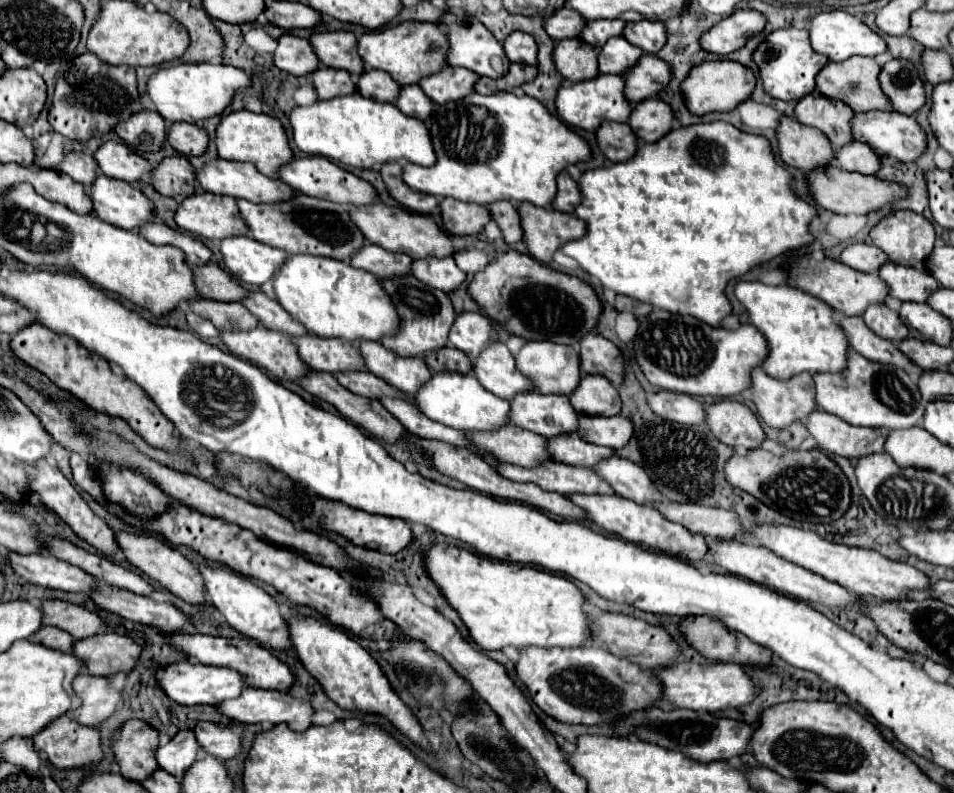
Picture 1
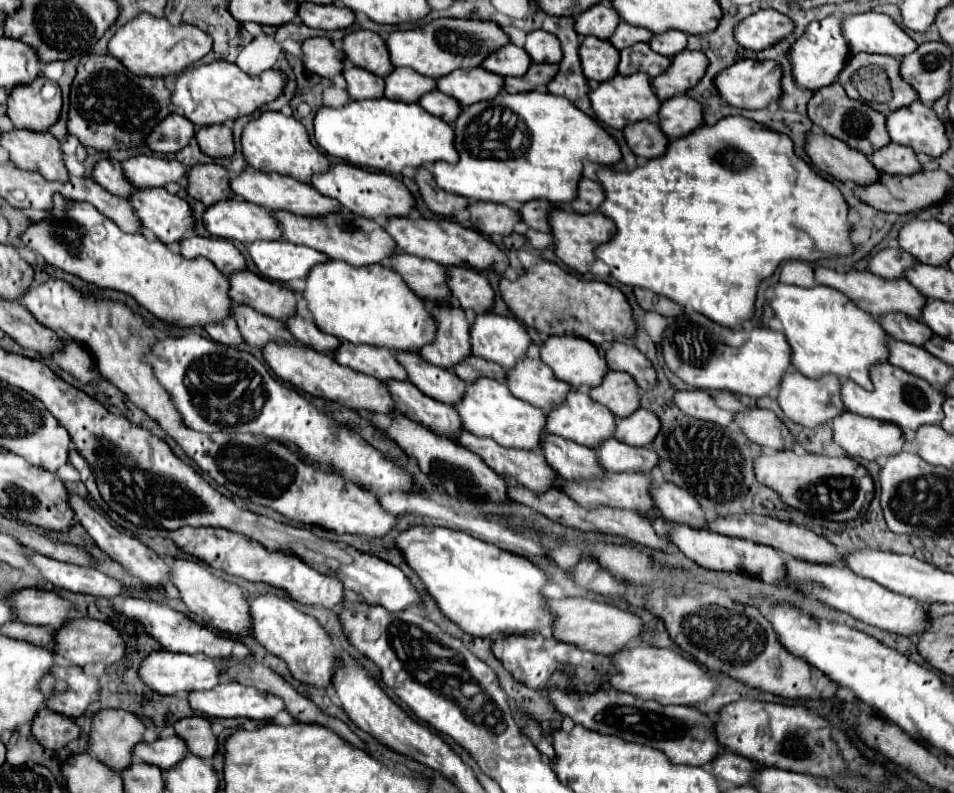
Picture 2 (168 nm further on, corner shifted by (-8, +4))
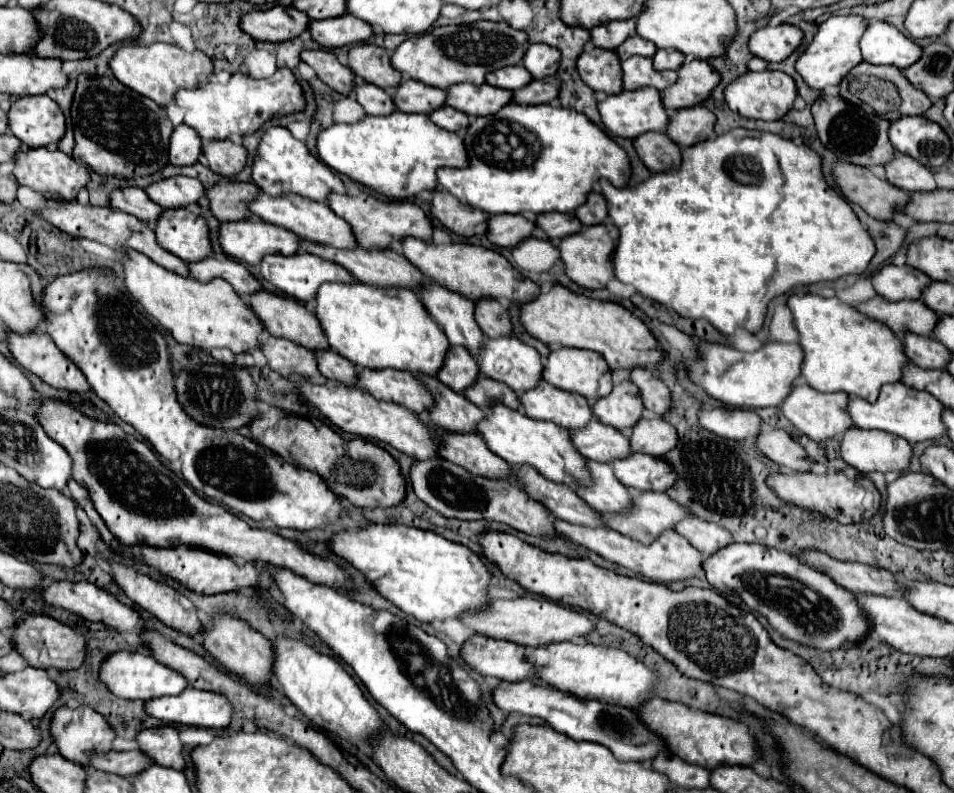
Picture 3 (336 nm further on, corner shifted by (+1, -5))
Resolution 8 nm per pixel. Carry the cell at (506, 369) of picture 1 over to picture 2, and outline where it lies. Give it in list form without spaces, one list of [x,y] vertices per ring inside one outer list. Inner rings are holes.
[[[524,358],[524,362],[518,362],[518,366],[508,372],[508,388],[520,400],[546,412],[562,406],[568,392],[574,390],[564,380],[558,380],[540,358]]]

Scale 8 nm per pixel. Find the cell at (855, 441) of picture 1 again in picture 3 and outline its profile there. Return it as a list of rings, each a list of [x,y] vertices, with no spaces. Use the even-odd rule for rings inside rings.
[[[849,427],[841,439],[841,459],[859,473],[905,471],[911,459],[911,445],[885,431]]]

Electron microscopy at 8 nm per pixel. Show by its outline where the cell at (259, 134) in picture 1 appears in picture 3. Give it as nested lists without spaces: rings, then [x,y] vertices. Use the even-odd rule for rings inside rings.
[[[273,125],[267,127],[263,133],[253,159],[253,183],[259,187],[259,191],[267,195],[279,195],[279,193],[297,193],[301,197],[309,197],[313,201],[325,201],[329,193],[345,193],[343,181],[337,173],[333,173],[331,167],[321,163],[317,157],[309,153],[303,141],[297,141],[285,127]]]

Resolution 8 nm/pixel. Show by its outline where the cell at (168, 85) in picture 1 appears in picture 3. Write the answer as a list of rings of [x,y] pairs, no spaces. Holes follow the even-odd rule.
[[[277,69],[275,75],[267,79],[251,79],[235,73],[227,83],[207,81],[195,89],[179,89],[175,101],[185,111],[183,123],[195,129],[203,141],[227,139],[231,133],[249,135],[271,117],[283,117],[305,107],[301,87],[289,69]]]

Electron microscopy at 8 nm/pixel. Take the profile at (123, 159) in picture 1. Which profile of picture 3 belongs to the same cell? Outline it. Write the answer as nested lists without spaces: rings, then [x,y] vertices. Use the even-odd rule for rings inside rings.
[[[175,175],[151,183],[145,189],[145,193],[149,195],[149,199],[153,199],[153,203],[157,203],[163,209],[169,209],[183,207],[187,203],[197,203],[205,195],[205,187],[197,179]]]

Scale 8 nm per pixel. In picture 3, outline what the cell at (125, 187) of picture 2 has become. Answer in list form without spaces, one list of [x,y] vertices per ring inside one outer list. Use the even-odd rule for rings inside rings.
[[[123,187],[123,189],[111,189],[109,191],[109,207],[119,209],[123,213],[135,215],[137,219],[149,223],[155,221],[161,213],[161,207],[155,205],[143,189],[139,187]]]

